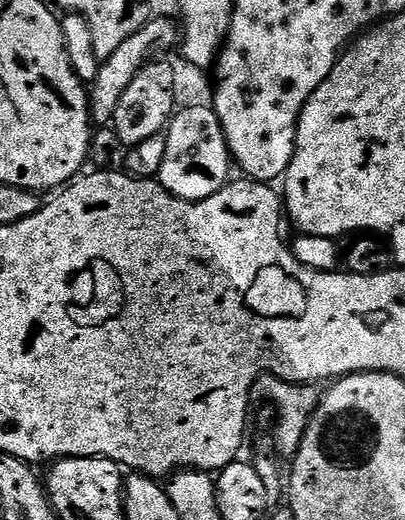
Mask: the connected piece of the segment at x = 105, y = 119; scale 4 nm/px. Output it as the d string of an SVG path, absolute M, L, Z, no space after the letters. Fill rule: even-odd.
M150 19L127 42L122 42L115 49L111 58L102 60L99 66L99 74L95 74L92 84L88 85L89 115L92 123L112 125L115 118L115 110L119 110L119 101L123 99L123 90L135 82L135 74L143 70L148 64L154 63L158 58L165 58L169 51L176 49L179 44L179 24L176 19Z

